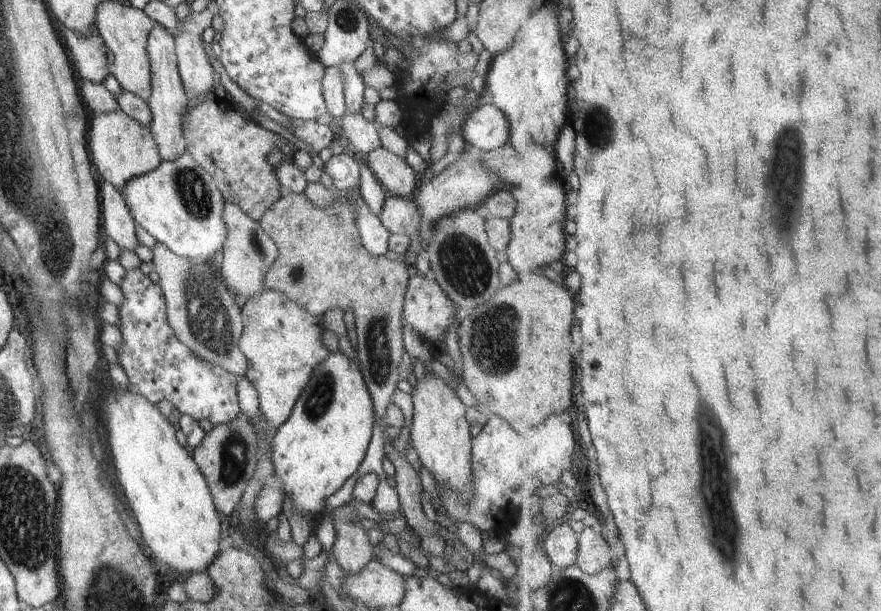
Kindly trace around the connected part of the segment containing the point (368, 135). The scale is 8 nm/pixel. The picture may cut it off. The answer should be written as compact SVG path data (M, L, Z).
M346 112L341 122L337 130L342 136L341 140L351 152L368 154L381 146L378 126L366 120L362 114L353 115Z

